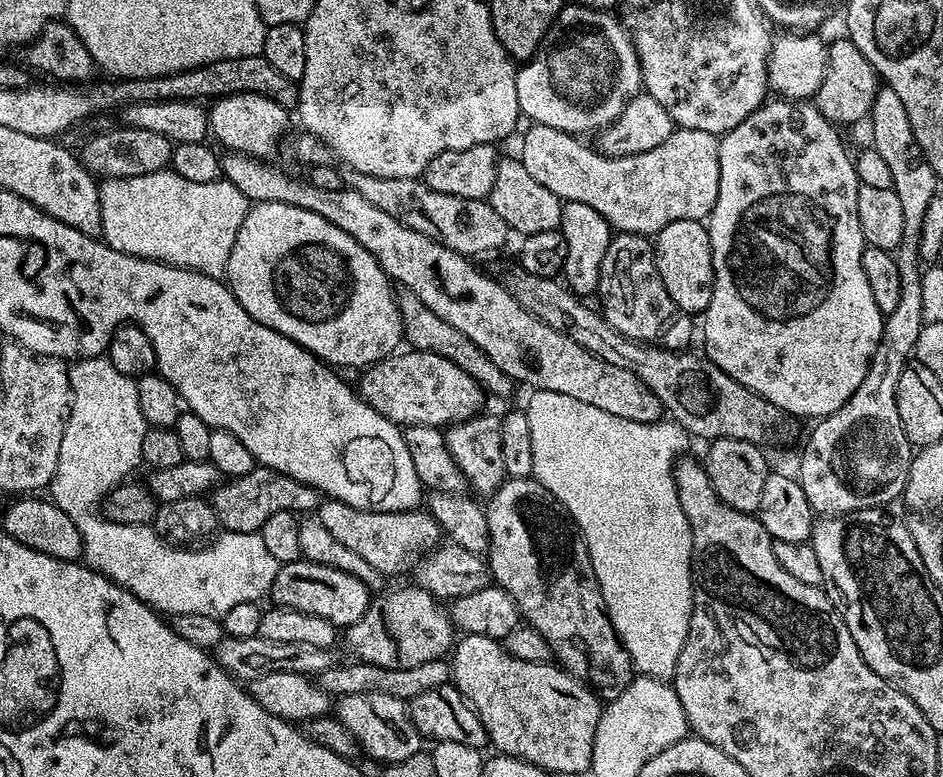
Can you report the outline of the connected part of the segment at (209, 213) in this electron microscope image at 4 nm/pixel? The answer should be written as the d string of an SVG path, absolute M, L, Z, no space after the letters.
M165 170L134 178L104 178L98 187L102 206L102 239L114 250L141 256L144 260L159 260L161 264L190 268L206 276L220 278L227 273L234 238L238 238L238 230L250 207L238 186L223 178L214 182L190 182L177 172Z

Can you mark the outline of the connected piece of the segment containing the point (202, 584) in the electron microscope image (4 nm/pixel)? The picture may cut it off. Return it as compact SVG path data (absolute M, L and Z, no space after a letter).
M107 355L73 363L69 378L73 401L62 434L62 450L58 450L58 470L50 485L50 499L72 519L74 526L78 526L84 546L83 563L113 580L119 588L137 596L143 604L149 604L169 617L206 614L223 618L234 606L263 601L263 596L265 599L272 591L281 563L270 554L260 532L221 531L209 548L187 552L184 546L177 546L161 536L152 524L123 524L104 519L98 511L104 497L125 483L126 478L131 477L128 475L142 464L142 438L146 425L138 406L136 380L122 374L122 370L108 361Z

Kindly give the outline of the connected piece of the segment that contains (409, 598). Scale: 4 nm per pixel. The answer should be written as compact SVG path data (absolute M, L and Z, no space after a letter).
M409 586L409 588L396 588L393 592L388 592L389 590L384 590L379 593L380 596L371 601L366 610L366 614L362 614L362 618L358 618L358 622L354 622L349 626L349 628L343 629L342 640L348 643L348 648L353 652L355 659L362 664L373 664L374 666L386 666L390 670L398 670L399 668L409 668L410 666L422 666L422 662L434 662L435 660L445 659L451 653L454 647L454 625L452 623L452 618L449 612L449 609L445 607L441 601L437 600L432 593L417 588L415 586Z

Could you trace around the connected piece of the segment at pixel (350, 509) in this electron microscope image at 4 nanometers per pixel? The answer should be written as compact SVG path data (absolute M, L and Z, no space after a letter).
M328 498L316 509L314 516L337 542L343 542L348 549L366 558L374 570L385 574L411 569L419 557L437 547L442 536L441 528L427 510L363 512L354 506L346 506L346 502Z

